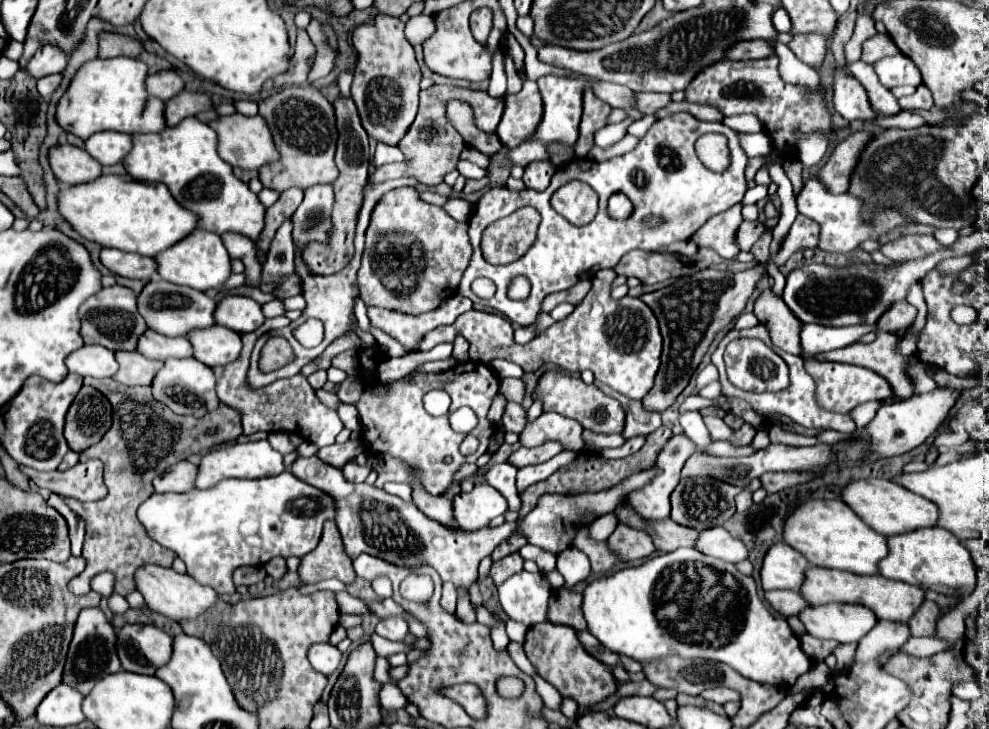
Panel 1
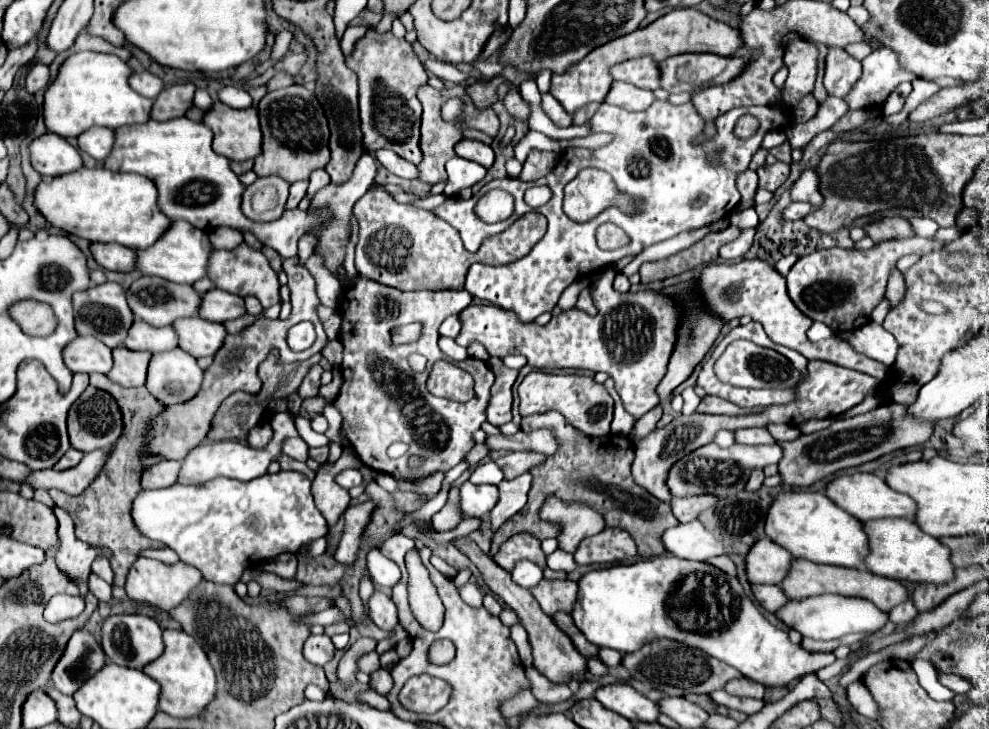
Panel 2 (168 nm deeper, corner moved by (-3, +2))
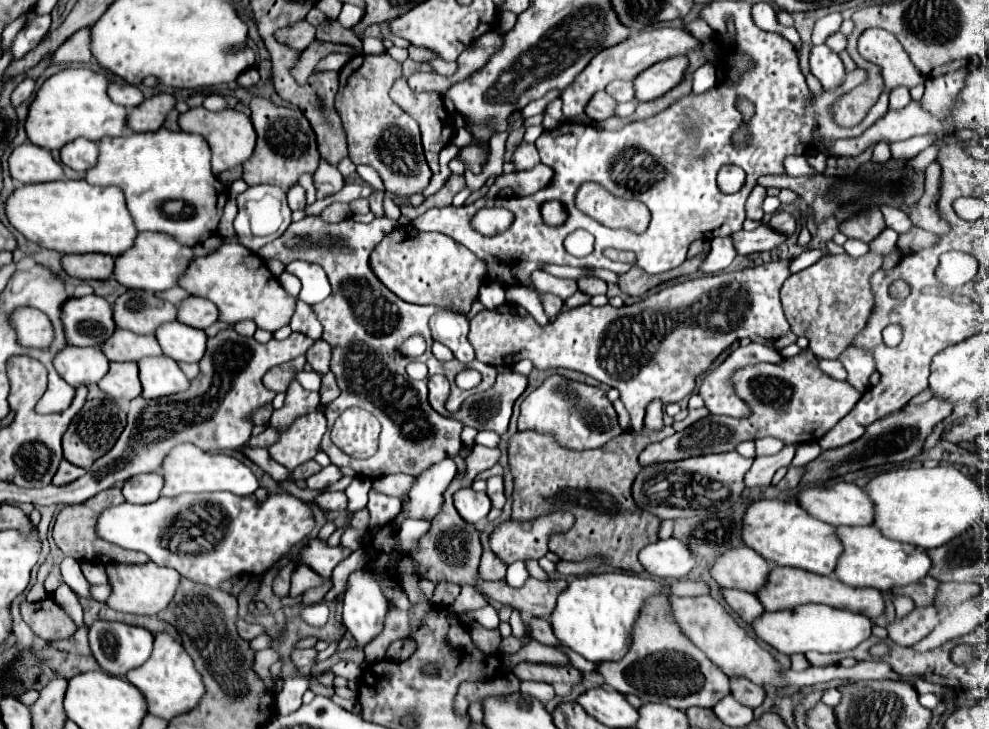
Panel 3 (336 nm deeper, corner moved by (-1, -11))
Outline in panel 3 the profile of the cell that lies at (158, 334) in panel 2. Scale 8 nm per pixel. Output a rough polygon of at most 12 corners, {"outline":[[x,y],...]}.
{"outline":[[116,329],[100,345],[108,361],[162,355],[154,335]]}

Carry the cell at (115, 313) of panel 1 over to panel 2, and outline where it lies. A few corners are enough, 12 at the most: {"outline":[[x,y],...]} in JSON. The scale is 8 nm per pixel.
{"outline":[[116,282],[74,296],[80,336],[124,344],[134,314]]}

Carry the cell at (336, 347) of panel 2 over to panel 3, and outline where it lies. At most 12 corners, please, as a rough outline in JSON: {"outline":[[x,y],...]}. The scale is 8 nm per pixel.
{"outline":[[314,341],[306,359],[316,373],[328,373],[330,345]]}

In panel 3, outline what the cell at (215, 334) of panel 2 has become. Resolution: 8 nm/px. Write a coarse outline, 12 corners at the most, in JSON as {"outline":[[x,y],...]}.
{"outline":[[180,321],[154,335],[174,361],[198,363],[206,333]]}

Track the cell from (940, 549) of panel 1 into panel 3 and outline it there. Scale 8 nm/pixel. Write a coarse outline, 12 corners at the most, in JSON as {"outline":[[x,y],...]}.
{"outline":[[836,527],[834,575],[888,591],[928,575],[922,547]]}

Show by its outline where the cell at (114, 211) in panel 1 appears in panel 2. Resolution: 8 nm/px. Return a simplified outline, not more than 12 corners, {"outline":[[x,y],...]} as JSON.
{"outline":[[80,168],[36,188],[53,226],[144,250],[170,228],[140,174]]}

